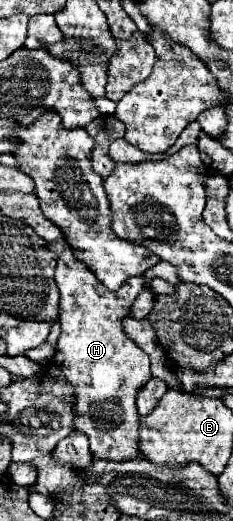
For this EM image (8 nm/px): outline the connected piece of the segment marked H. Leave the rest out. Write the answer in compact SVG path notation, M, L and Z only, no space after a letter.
M48 244L48 250L58 254L56 264L56 284L60 288L60 338L54 358L48 364L48 374L66 378L74 386L76 392L76 430L86 434L90 440L90 452L94 460L132 460L138 458L138 410L136 410L136 394L140 388L152 378L150 374L150 358L122 332L122 320L130 314L130 304L138 298L138 292L144 288L142 278L128 280L120 290L110 292L98 284L98 278L74 258L74 252L64 244Z

